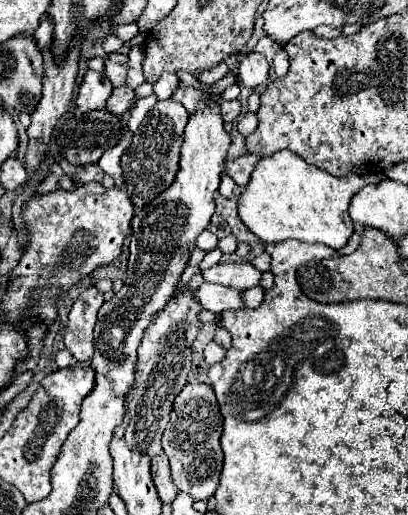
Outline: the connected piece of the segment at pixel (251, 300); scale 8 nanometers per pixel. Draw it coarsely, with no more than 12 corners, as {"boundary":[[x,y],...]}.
{"boundary":[[262,286],[246,290],[246,306],[256,308],[264,302]]}

